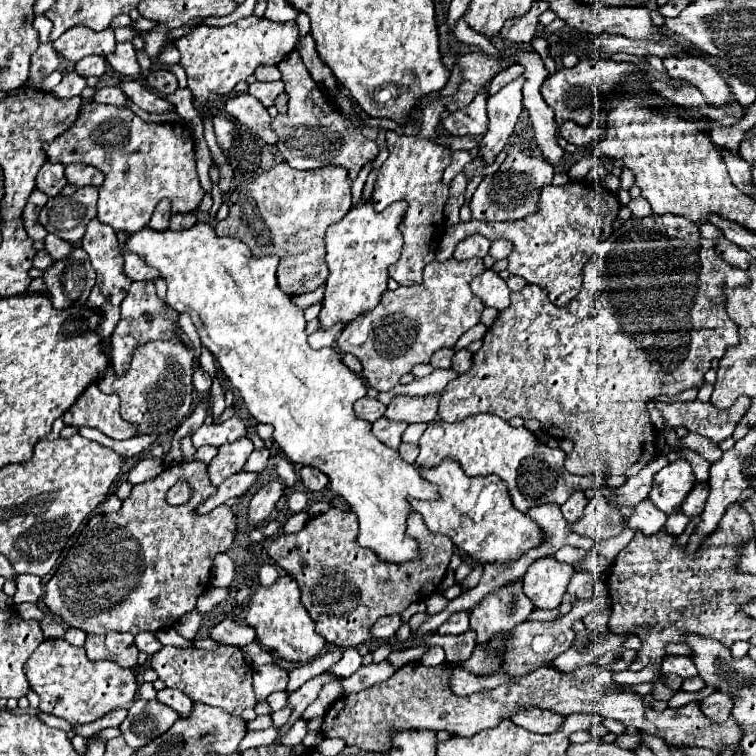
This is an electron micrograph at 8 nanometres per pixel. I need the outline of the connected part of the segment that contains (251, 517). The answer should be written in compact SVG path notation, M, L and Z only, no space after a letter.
M267 482L249 502L249 512L247 512L247 528L255 528L259 522L263 522L275 508L277 500L283 494L283 484L281 482Z

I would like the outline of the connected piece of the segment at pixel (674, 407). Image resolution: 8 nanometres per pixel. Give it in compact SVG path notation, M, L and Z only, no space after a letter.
M739 396L729 410L723 408L717 410L717 406L713 406L711 402L701 402L701 400L673 402L673 404L663 404L661 414L667 426L671 428L685 426L689 432L701 434L719 444L721 440L733 434L733 426L737 426L741 414L745 414L749 404L751 404L749 396Z

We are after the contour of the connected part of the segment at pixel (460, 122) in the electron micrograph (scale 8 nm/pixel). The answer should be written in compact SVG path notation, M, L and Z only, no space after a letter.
M481 88L473 102L453 114L449 114L441 124L451 136L481 136L487 130L487 112L485 112L487 94Z

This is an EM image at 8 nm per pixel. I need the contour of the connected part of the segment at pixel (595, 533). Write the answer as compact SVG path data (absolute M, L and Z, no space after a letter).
M595 494L583 512L583 516L571 524L571 530L575 534L589 536L593 540L601 538L611 538L613 534L619 534L623 528L623 518L619 510L611 508L607 500L601 494Z

